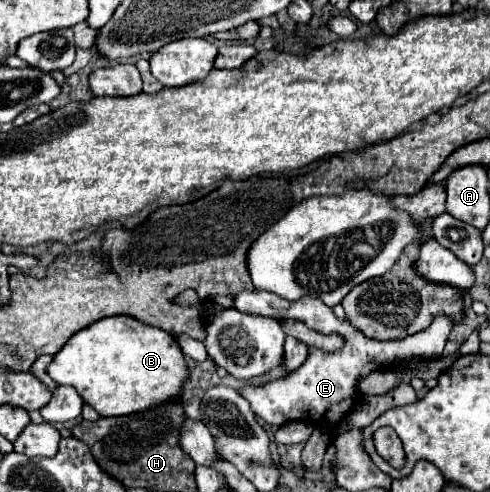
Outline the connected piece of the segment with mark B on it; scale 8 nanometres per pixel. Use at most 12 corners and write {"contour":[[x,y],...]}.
{"contour":[[106,318],[46,368],[100,416],[166,402],[188,378],[172,334]]}

